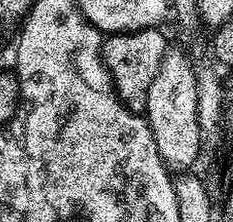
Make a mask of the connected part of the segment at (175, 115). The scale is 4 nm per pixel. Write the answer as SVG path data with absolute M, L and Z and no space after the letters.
M167 53L156 80L152 80L152 88L148 88L144 117L150 125L163 164L174 172L189 171L198 154L203 153L200 126L196 120L196 78L191 59L182 54Z

